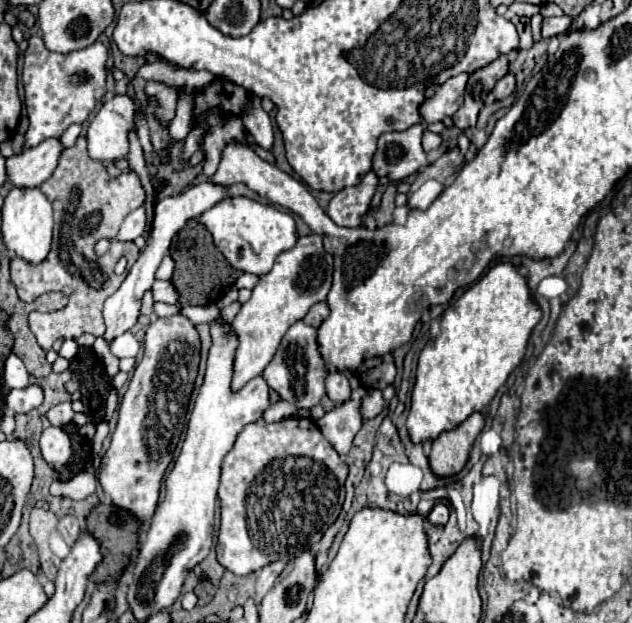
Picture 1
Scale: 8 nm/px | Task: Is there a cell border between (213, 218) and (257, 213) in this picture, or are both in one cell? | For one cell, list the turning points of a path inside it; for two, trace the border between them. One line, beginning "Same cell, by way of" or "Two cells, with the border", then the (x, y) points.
Same cell, by way of (252, 213)

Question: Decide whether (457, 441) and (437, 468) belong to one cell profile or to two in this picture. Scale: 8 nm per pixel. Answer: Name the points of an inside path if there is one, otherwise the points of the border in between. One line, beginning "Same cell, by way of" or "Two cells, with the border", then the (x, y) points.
Same cell, by way of (444, 452)

